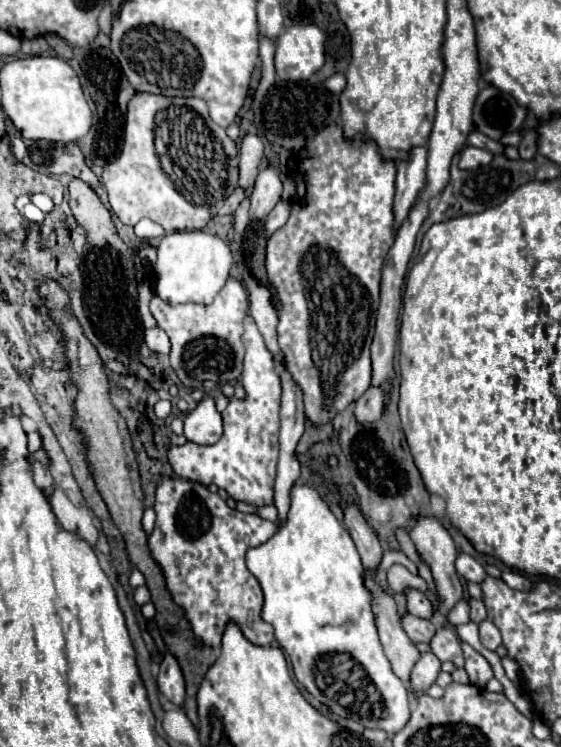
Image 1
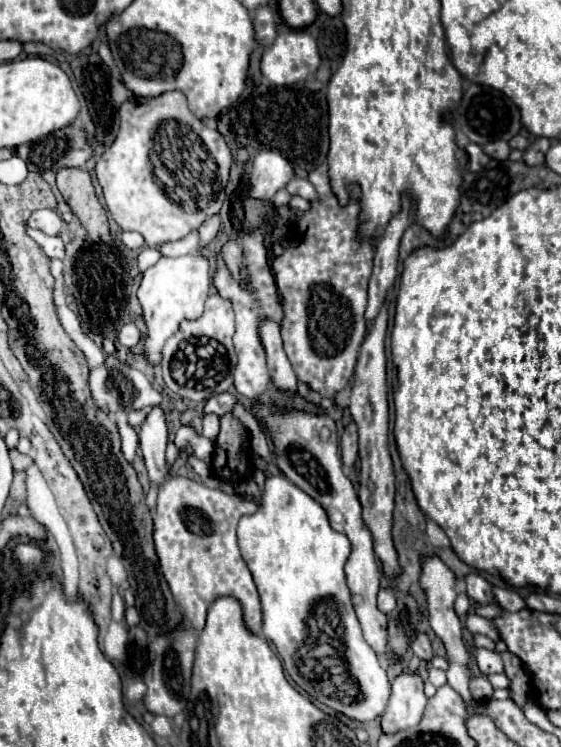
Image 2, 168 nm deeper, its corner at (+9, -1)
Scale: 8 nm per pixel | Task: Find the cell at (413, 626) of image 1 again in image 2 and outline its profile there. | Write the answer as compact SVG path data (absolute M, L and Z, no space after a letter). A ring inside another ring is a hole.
M417 633L417 635L415 635L415 639L413 639L413 643L411 643L411 649L413 649L413 653L415 653L421 661L429 661L429 659L433 657L431 643L429 643L429 639L427 639L425 633Z

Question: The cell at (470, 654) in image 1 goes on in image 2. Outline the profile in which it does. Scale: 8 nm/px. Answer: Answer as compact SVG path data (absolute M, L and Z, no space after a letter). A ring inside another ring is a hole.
M483 675L473 677L473 681L471 681L471 693L473 693L473 697L477 701L493 699L493 687L491 687L491 683Z

